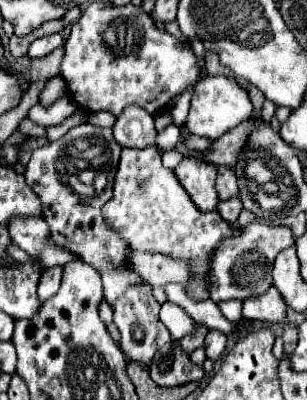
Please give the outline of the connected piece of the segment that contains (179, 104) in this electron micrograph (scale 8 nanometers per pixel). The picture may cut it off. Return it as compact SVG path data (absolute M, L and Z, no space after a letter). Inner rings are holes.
M202 66L200 76L196 78L196 82L194 82L192 86L188 86L188 88L172 102L172 106L168 108L168 114L172 116L172 122L174 122L176 126L184 126L186 116L188 116L188 108L190 108L190 100L192 100L192 94L194 94L194 86L196 86L204 76L206 76L206 66Z

